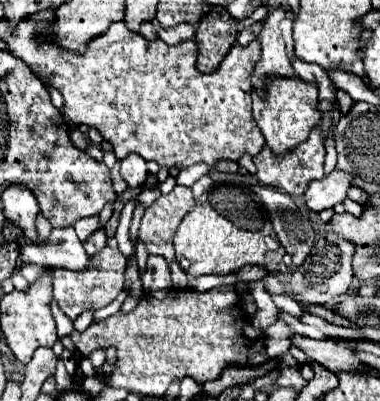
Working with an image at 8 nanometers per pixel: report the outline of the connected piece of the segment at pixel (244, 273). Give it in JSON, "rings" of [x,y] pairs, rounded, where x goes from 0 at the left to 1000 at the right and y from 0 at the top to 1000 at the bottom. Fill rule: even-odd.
{"rings":[[[650,663],[650,668],[634,668],[618,678],[618,688],[639,703],[655,703],[655,698],[687,698],[692,688],[703,683],[697,668],[671,668],[671,663]]]}

